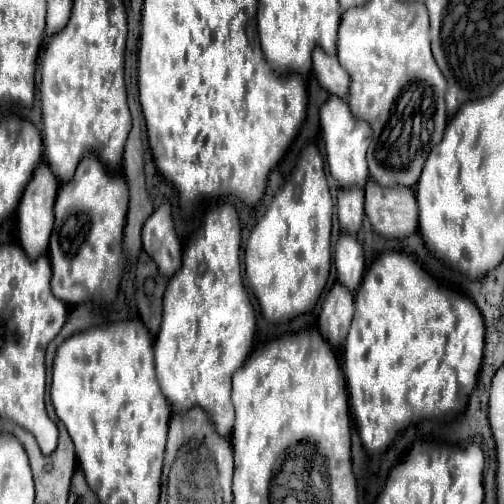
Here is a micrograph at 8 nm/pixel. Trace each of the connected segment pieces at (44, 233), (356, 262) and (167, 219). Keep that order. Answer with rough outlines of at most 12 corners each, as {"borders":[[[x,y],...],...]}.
{"borders":[[[39,164],[17,208],[31,260],[47,254],[59,182]],[[343,234],[335,246],[337,278],[357,292],[365,258],[355,236]],[[163,202],[143,226],[143,250],[169,280],[181,242]]]}

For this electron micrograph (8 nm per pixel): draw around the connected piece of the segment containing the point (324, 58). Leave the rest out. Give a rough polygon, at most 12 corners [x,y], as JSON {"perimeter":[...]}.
{"perimeter":[[313,50],[313,72],[321,88],[347,98],[349,74],[337,56]]}

